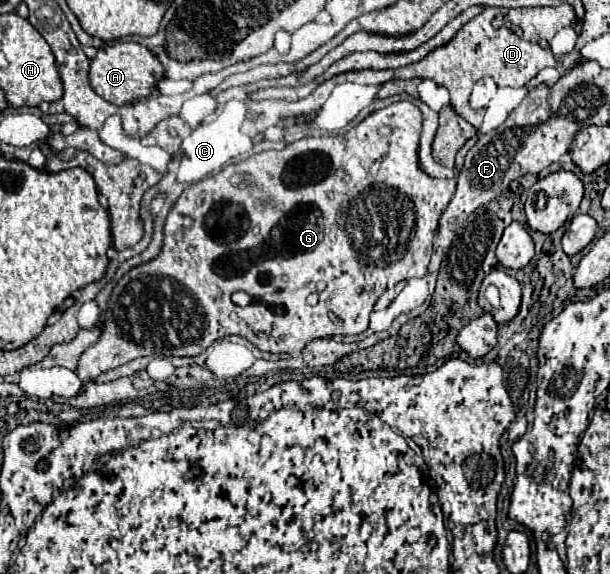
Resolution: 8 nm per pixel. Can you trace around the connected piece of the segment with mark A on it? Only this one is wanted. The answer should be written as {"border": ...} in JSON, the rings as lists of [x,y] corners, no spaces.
{"border":[[[115,41],[99,47],[97,57],[91,61],[89,75],[91,87],[109,103],[121,107],[131,105],[137,99],[149,97],[157,89],[157,83],[165,77],[165,69],[147,47],[133,41]]]}

